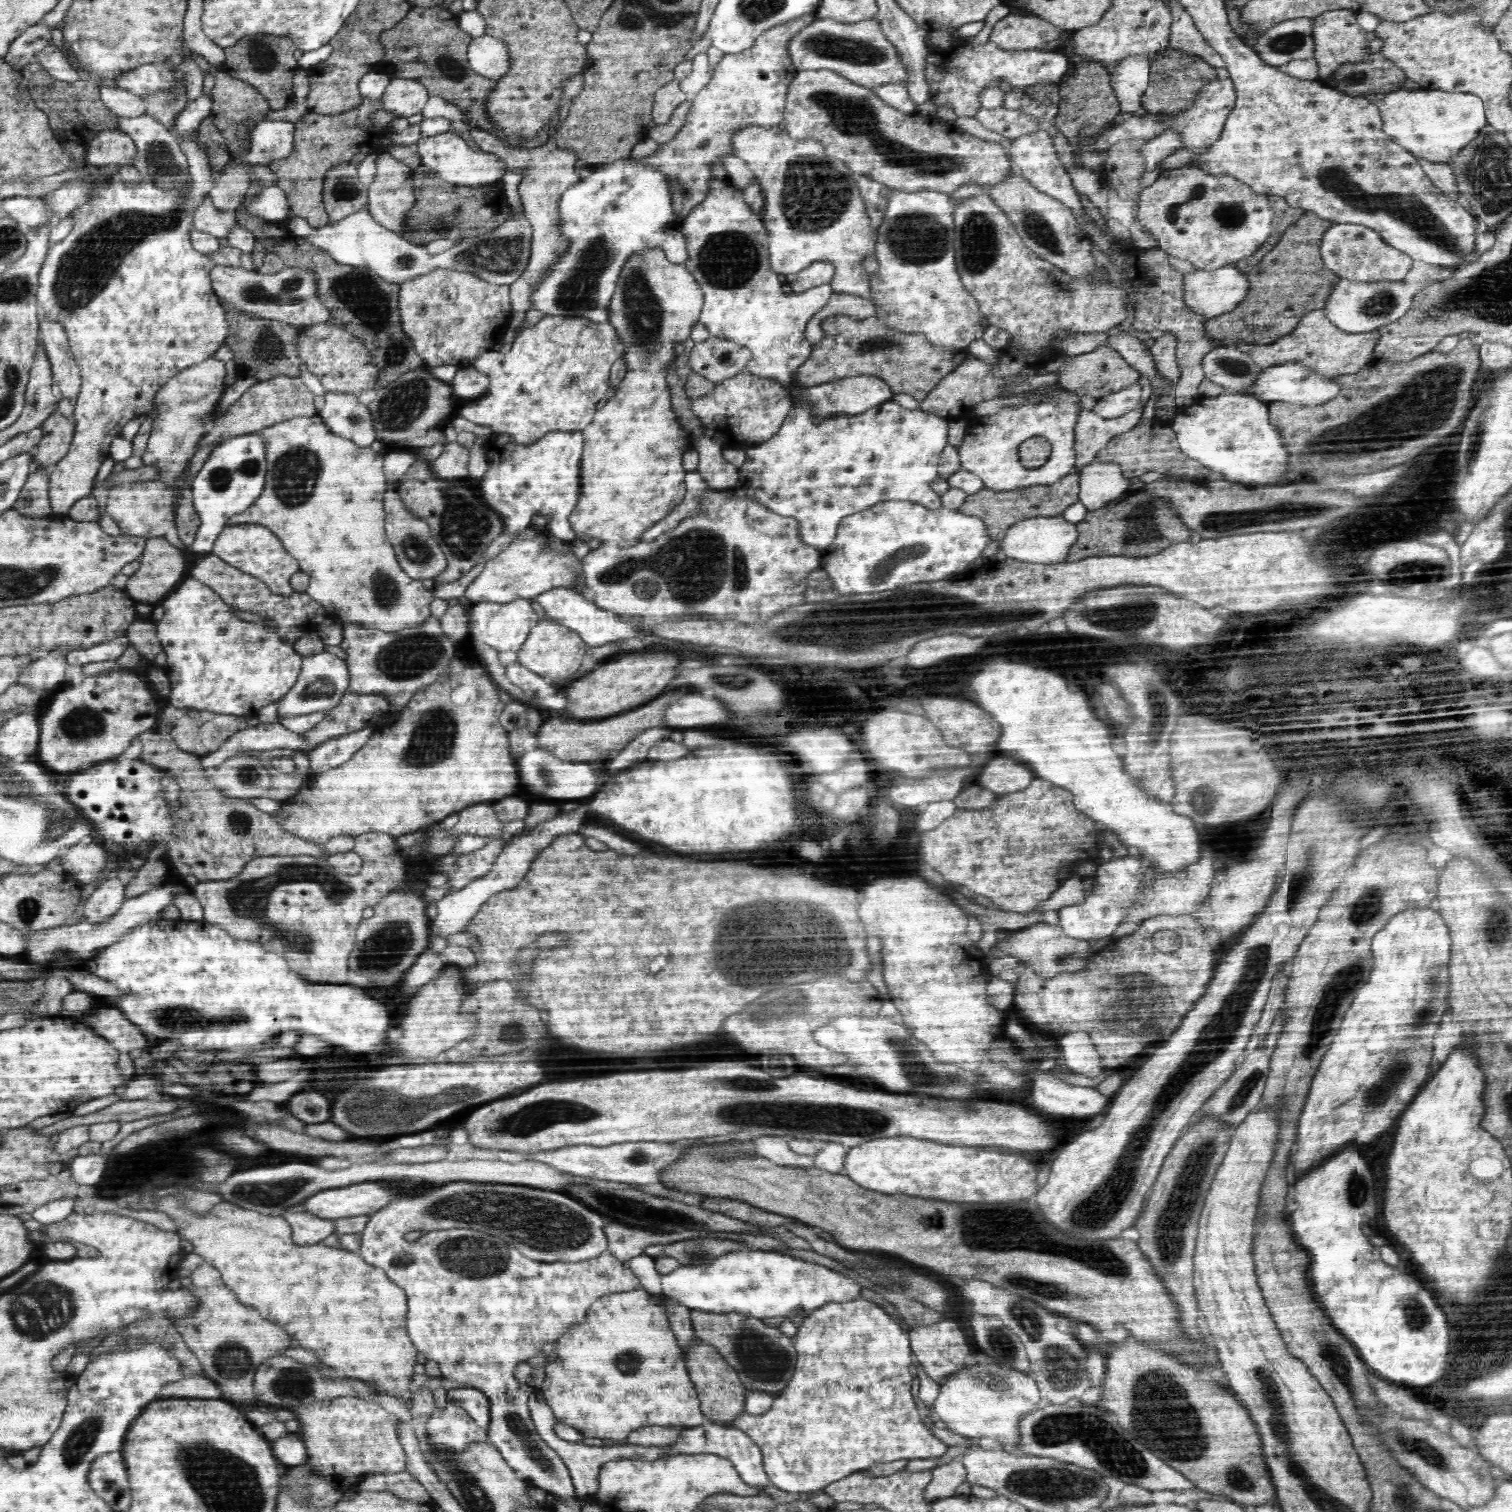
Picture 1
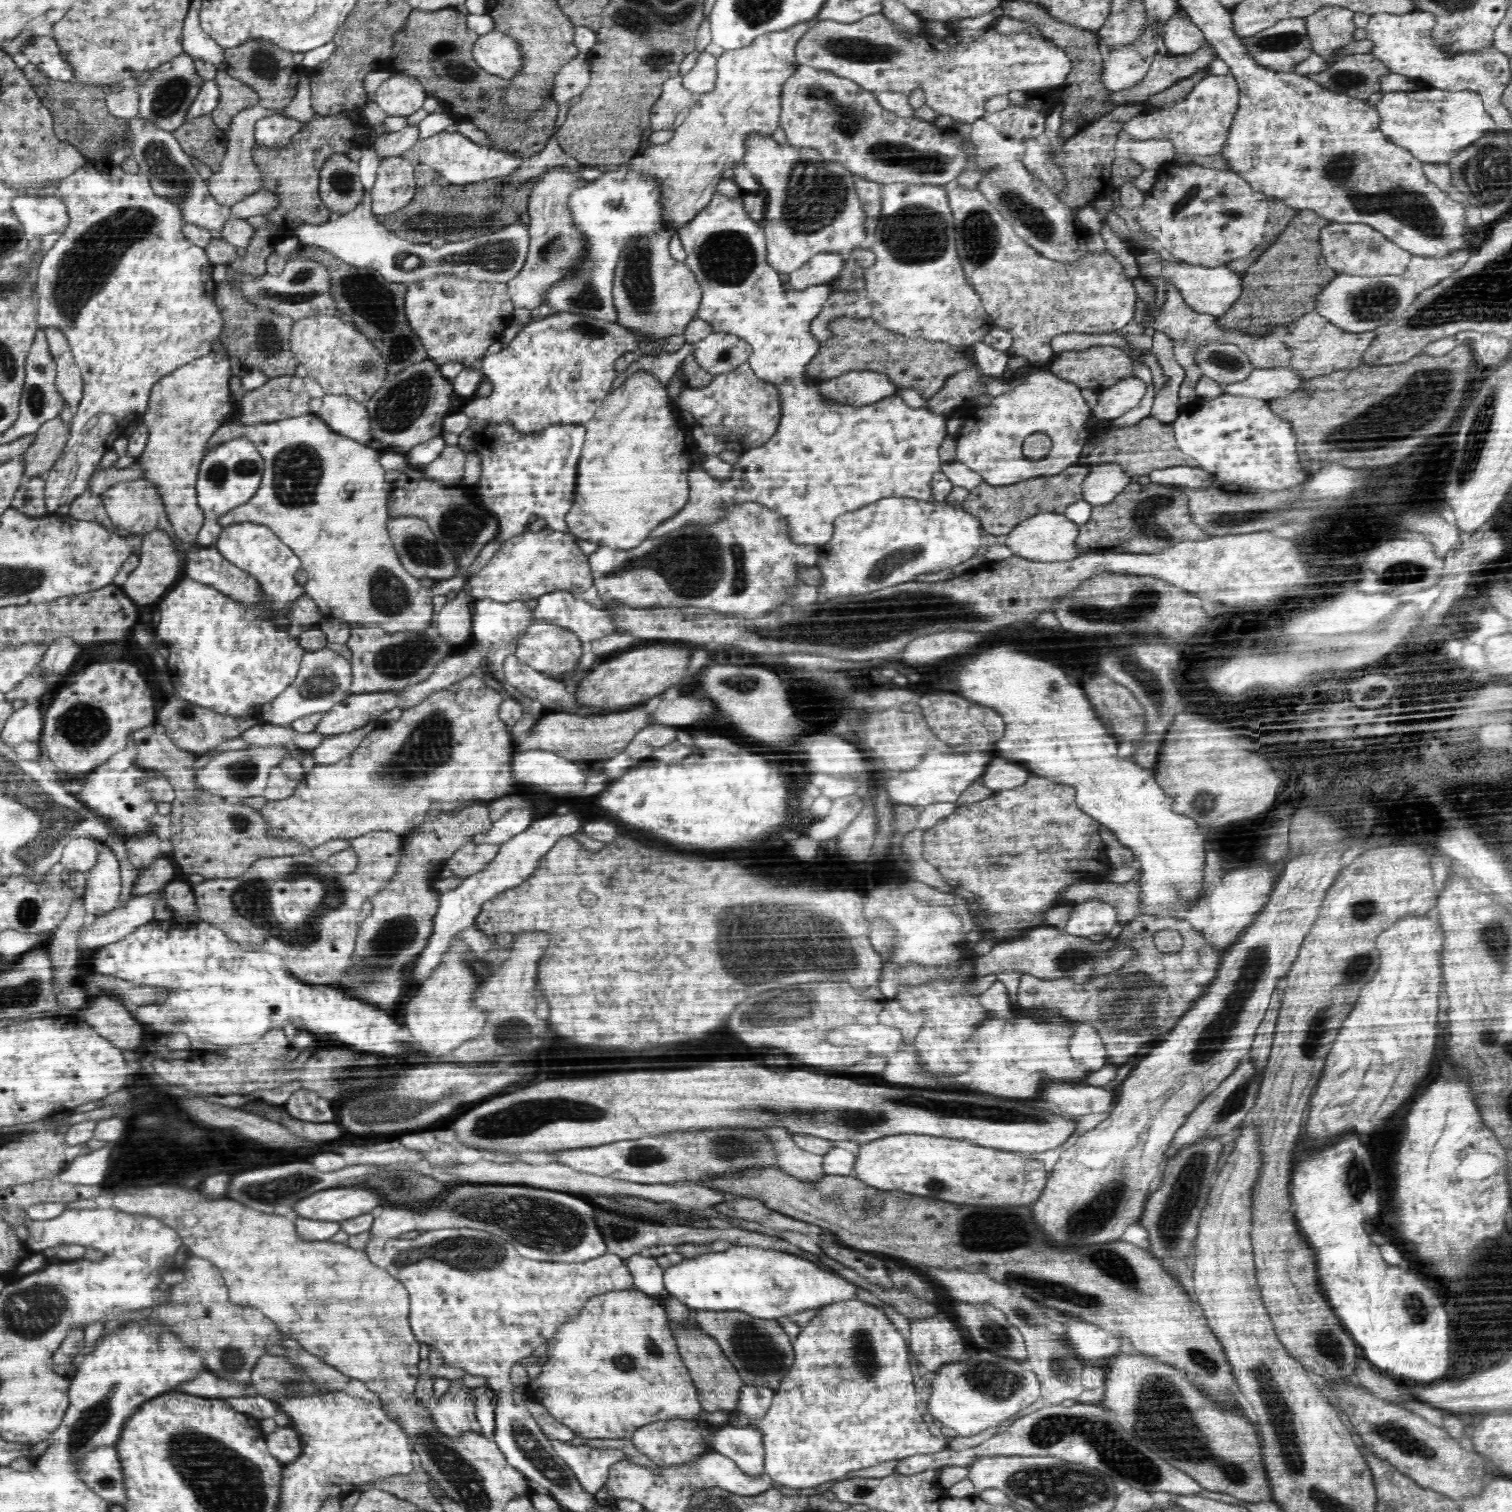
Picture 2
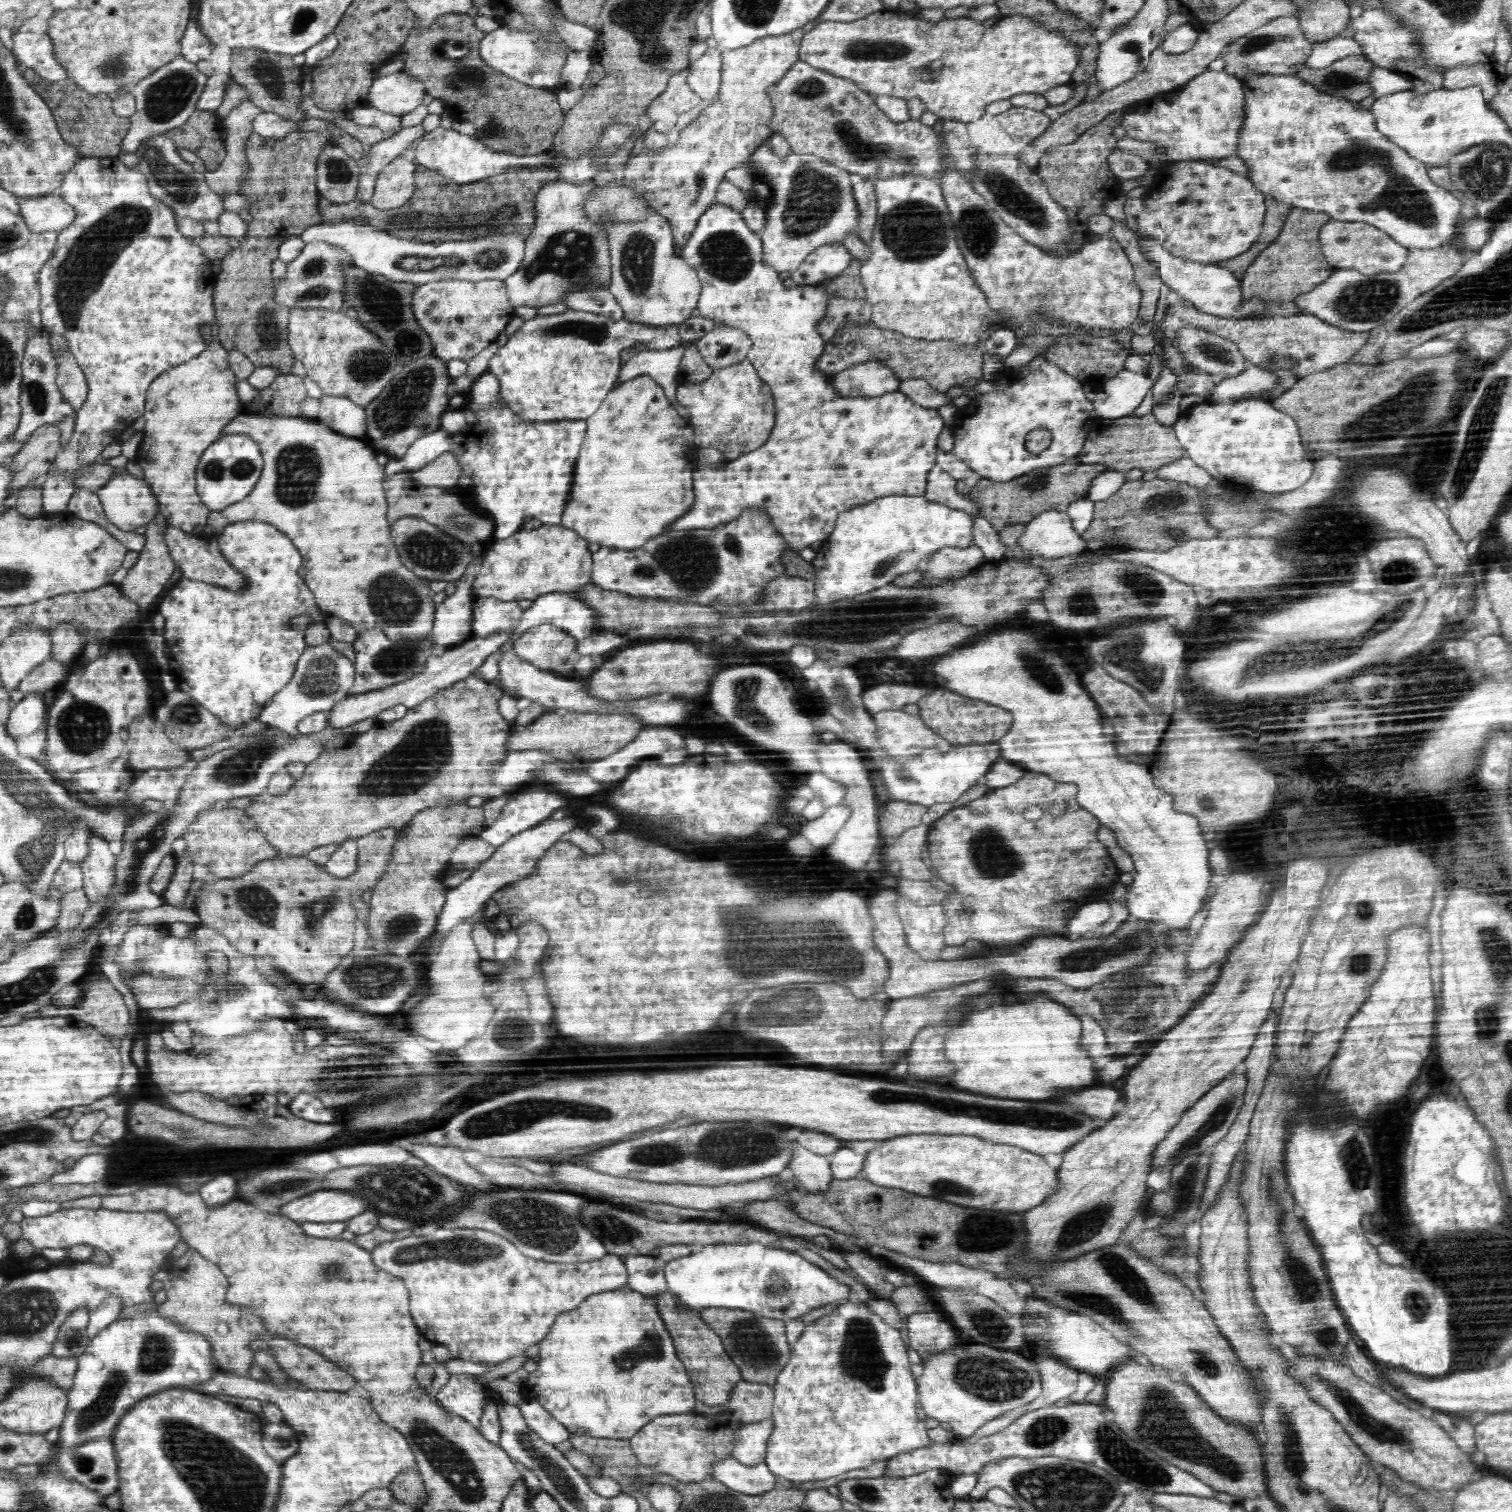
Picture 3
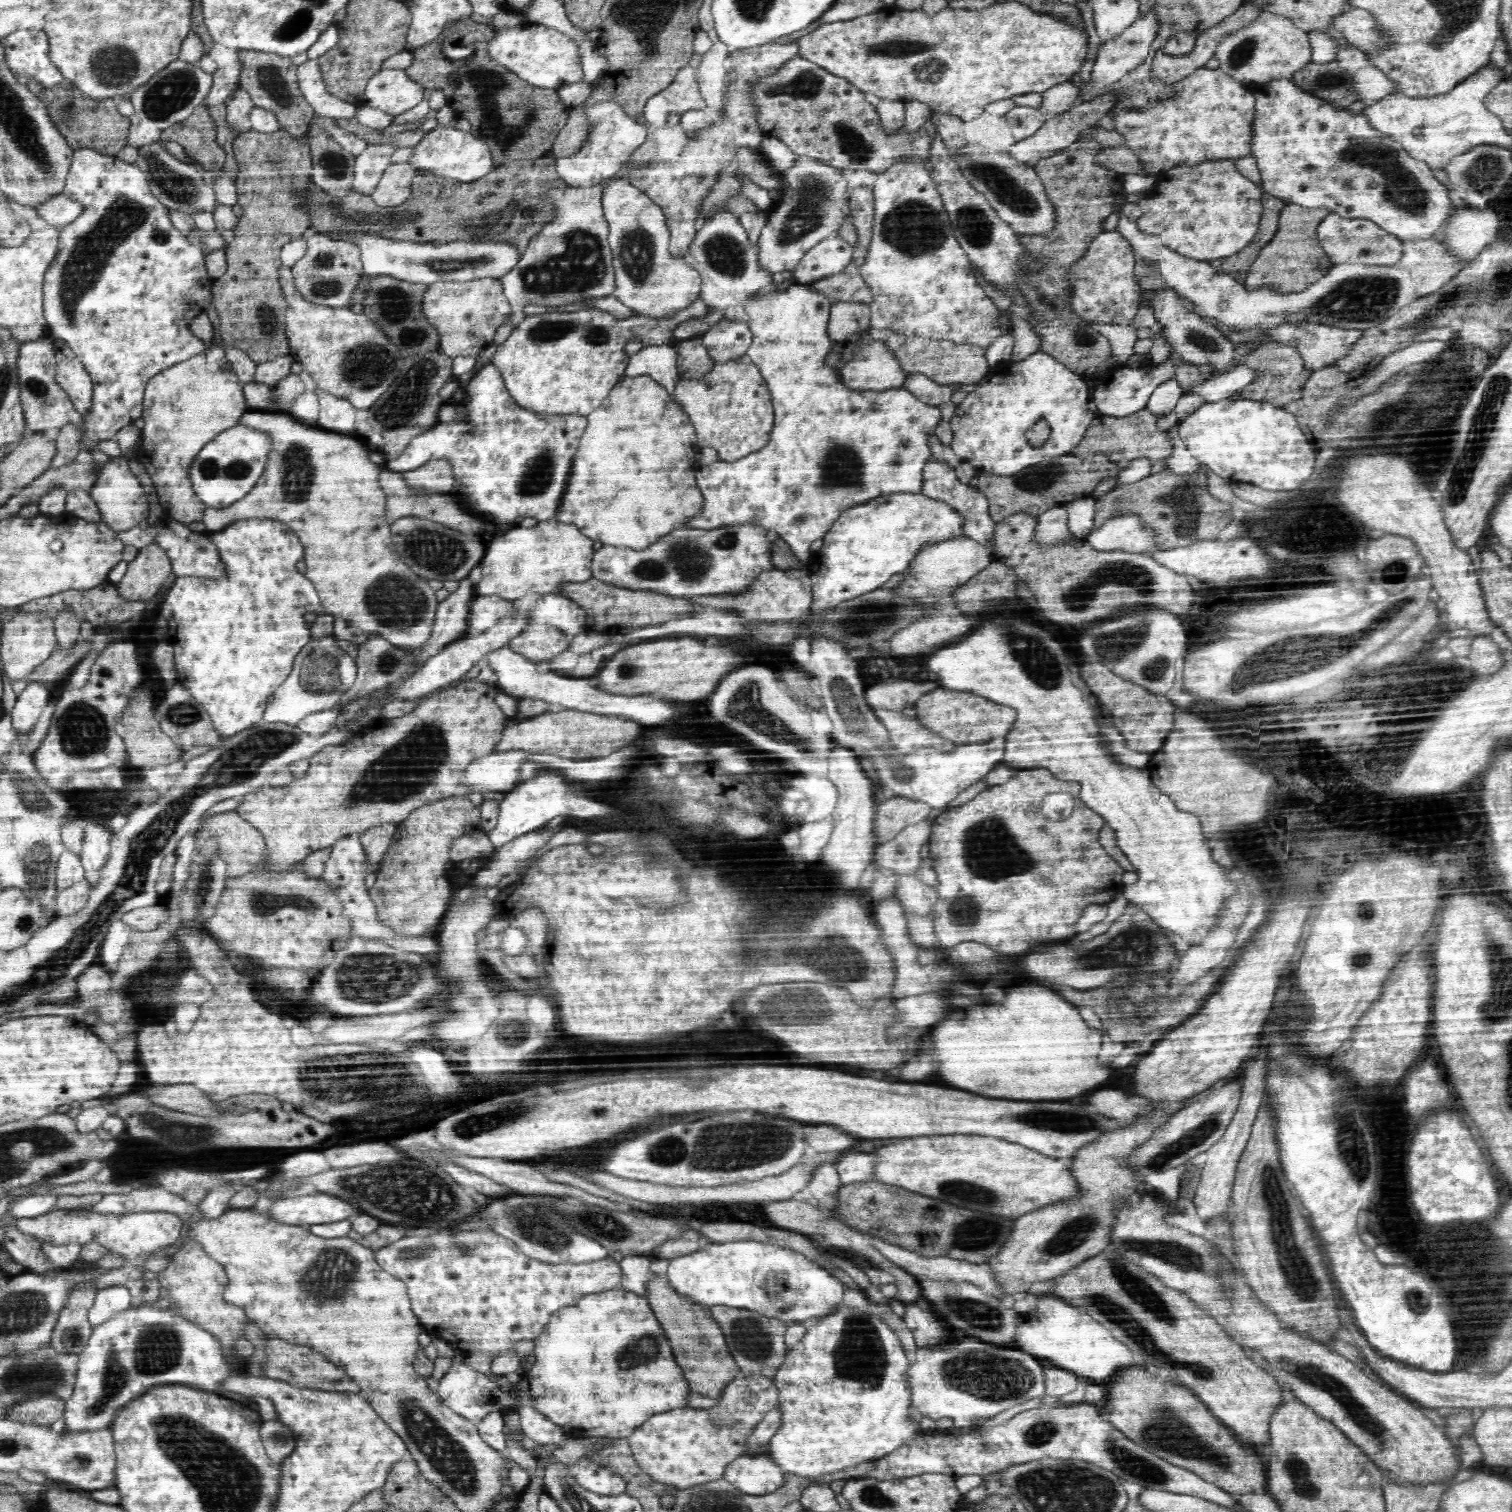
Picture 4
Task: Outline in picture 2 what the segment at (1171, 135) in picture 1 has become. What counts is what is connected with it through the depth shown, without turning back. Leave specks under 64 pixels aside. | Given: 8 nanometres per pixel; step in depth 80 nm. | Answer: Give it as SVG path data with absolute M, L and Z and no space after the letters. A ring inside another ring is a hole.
M1135 140L1130 144L1130 154L1145 170L1158 170L1166 161L1174 160L1176 152L1170 140Z

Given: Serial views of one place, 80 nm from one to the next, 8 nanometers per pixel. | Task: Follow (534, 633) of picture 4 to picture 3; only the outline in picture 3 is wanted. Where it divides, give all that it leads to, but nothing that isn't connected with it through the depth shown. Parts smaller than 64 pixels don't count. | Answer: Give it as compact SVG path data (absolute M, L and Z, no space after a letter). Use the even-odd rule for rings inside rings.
M538 625L526 630L514 642L512 650L536 668L550 671L566 664L568 656L576 652L577 641L554 625Z

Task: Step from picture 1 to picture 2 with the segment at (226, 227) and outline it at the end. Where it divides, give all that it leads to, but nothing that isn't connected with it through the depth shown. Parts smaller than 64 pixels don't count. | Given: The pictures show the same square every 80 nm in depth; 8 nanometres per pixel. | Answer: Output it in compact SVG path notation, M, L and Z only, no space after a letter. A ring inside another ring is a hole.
M140 117L129 119L129 122L131 125L130 128L128 128L127 139L132 139L132 154L130 154L128 158L136 160L139 173L148 177L154 193L160 196L161 199L172 200L182 210L182 217L184 217L185 222L202 226L202 228L207 228L209 231L215 230L216 232L222 232L226 220L232 217L230 212L231 208L218 204L216 199L210 195L207 180L200 177L194 164L190 161L189 155L186 154L185 150L182 149L180 144L173 138L171 131L156 128L154 124Z

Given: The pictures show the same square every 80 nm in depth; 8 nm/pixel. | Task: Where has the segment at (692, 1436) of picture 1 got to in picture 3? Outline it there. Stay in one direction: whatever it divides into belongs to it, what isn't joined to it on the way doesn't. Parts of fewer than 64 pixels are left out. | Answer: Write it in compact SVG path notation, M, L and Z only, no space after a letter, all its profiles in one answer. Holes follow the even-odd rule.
M771 1416L764 1418L760 1423L744 1425L735 1438L731 1457L744 1466L756 1466L757 1463L765 1462L765 1452L772 1429Z

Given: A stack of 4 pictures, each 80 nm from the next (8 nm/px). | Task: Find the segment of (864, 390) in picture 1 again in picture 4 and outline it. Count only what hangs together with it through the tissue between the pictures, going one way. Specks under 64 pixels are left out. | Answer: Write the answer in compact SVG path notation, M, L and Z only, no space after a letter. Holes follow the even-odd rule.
M880 339L860 343L853 357L839 369L839 378L850 390L890 390L902 387L906 377L894 351Z

